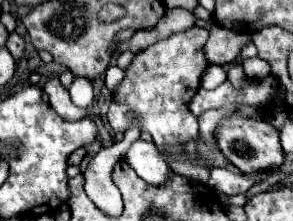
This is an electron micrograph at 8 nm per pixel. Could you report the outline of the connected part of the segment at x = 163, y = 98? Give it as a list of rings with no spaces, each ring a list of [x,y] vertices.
[[[190,27],[188,31],[174,33],[164,41],[134,55],[132,65],[126,69],[124,81],[116,87],[108,109],[108,125],[114,133],[126,131],[130,125],[144,127],[158,147],[184,143],[198,137],[198,119],[190,113],[188,103],[200,87],[202,73],[208,67],[204,45],[208,29]]]

